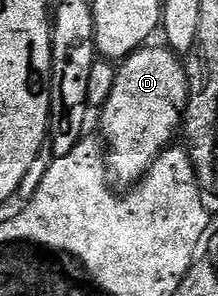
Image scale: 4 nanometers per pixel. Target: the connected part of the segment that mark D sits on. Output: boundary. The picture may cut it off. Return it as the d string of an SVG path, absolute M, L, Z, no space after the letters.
M167 47L150 48L137 49L117 66L112 95L100 110L100 137L108 154L108 172L119 186L137 185L159 155L171 148L170 140L177 138L182 128L182 112L190 94L190 77L182 66L183 58Z

